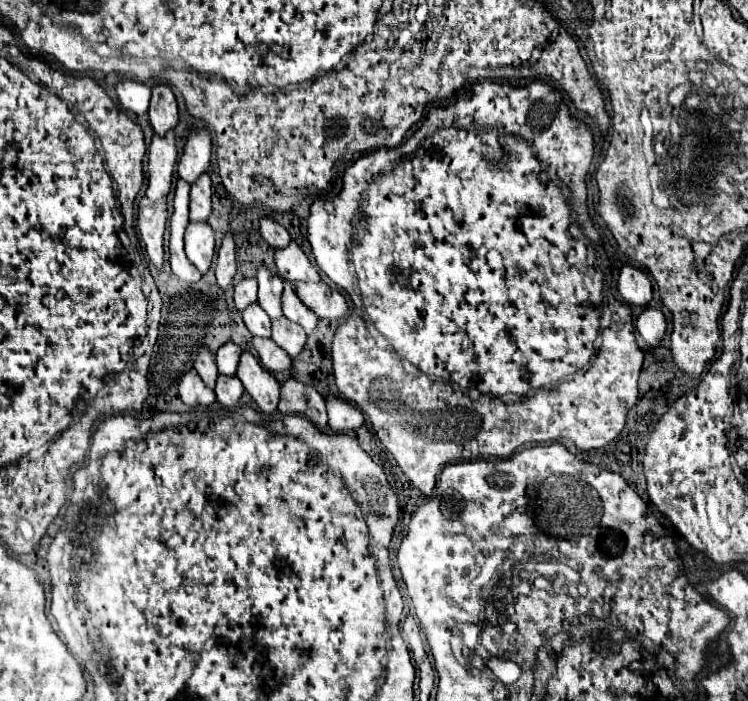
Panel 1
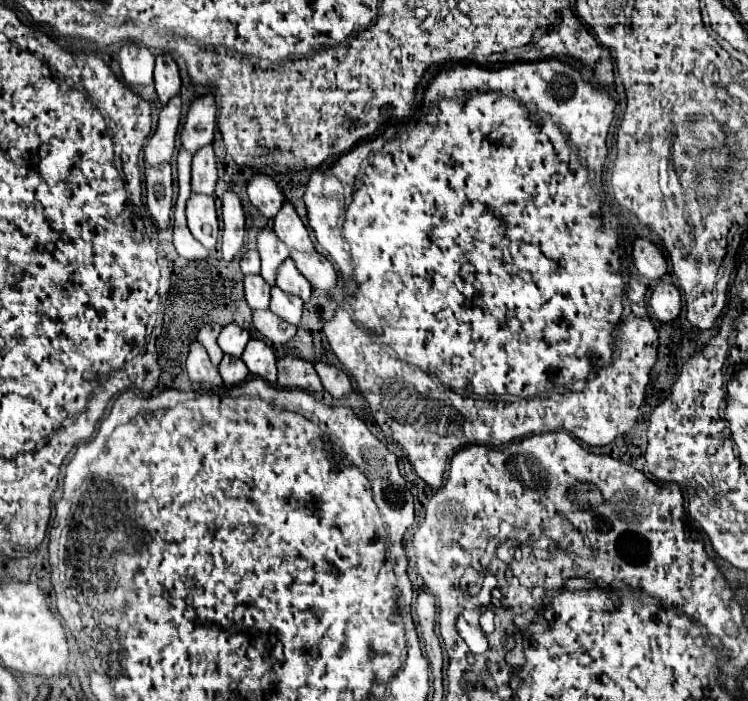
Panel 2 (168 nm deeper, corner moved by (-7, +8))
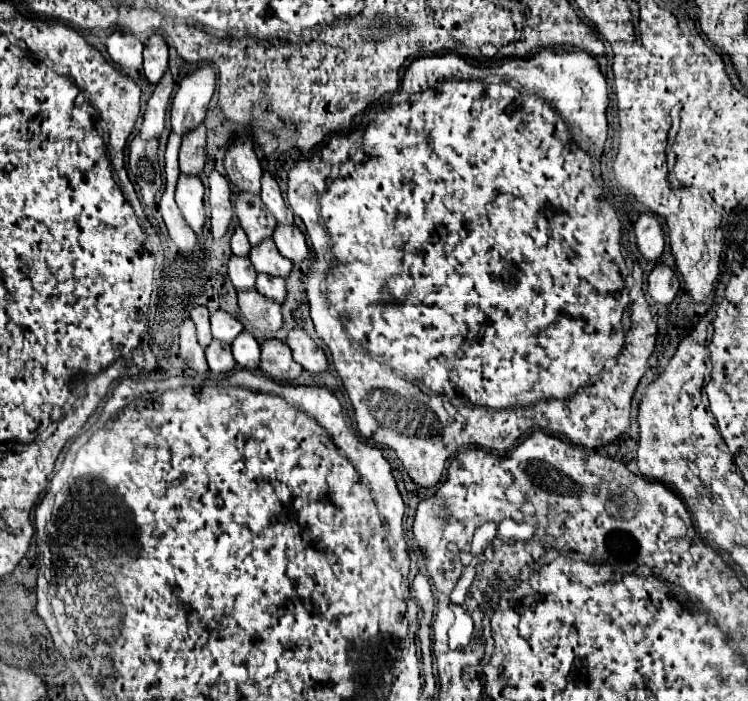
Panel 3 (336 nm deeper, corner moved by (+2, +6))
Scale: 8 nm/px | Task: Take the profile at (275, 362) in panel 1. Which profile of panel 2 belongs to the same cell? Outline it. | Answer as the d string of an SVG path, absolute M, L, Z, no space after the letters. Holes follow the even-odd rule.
M270 309L262 313L252 313L252 315L254 315L254 327L274 345L286 345L288 341L294 339L296 327L286 325L286 321L280 321L280 317L276 317Z

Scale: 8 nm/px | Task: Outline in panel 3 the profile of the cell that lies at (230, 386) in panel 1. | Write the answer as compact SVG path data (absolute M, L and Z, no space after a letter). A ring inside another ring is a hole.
M213 339L209 343L209 347L205 349L207 353L207 363L209 363L209 369L213 373L229 373L235 369L235 359L231 355L231 345L229 343L221 343L217 339Z

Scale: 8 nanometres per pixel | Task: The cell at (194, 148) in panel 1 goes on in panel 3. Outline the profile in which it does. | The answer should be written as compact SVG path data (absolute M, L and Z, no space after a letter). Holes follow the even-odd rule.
M203 65L185 75L171 103L171 127L177 135L185 135L203 123L215 91L215 69Z

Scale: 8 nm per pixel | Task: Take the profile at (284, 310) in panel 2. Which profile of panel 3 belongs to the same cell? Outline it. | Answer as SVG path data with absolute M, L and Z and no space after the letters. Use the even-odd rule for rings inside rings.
M259 273L255 289L259 289L261 295L265 295L269 299L275 299L279 303L285 299L285 281L279 279L279 277L271 277L267 273Z

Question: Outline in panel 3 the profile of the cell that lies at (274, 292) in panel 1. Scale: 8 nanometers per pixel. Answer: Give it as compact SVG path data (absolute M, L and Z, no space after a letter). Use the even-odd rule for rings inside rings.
M239 191L235 199L235 213L251 243L259 243L261 239L273 235L277 221L271 211L263 205L259 193Z

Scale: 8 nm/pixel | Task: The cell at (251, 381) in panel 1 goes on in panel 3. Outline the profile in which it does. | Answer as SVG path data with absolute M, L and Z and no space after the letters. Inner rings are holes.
M241 331L235 341L231 343L231 349L233 349L233 357L237 361L239 367L245 367L245 369L253 369L257 371L259 369L259 343L255 341L255 337L249 333L249 331Z

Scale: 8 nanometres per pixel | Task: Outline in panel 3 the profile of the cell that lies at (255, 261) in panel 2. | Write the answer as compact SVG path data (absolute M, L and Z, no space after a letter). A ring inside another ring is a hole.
M237 227L237 229L233 231L233 235L231 235L231 251L233 251L235 255L247 255L249 249L251 249L251 243L249 243L245 231L243 231L241 227Z

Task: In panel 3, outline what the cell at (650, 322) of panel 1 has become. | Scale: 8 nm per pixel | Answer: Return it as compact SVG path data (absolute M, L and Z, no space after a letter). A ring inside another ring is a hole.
M657 263L653 267L653 271L649 273L649 295L657 301L657 303L671 303L673 297L679 291L679 277L677 271L671 269L665 263Z

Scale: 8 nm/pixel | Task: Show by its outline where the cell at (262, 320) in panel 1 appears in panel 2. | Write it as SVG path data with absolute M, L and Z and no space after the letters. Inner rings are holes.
M260 275L256 277L244 277L244 291L246 301L252 311L264 311L270 305L270 289L268 283L262 281Z

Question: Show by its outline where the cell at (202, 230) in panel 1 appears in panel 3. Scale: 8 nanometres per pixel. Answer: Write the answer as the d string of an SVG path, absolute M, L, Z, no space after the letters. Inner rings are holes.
M179 175L177 191L175 191L177 205L191 225L191 229L199 235L205 225L205 207L203 207L203 183L197 175Z

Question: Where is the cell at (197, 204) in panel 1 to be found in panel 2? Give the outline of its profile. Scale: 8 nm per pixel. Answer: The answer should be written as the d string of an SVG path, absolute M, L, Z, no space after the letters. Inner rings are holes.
M206 145L204 149L200 149L200 153L194 155L194 161L192 161L192 191L214 195L216 179L218 177L216 177L214 151L212 151L212 145Z

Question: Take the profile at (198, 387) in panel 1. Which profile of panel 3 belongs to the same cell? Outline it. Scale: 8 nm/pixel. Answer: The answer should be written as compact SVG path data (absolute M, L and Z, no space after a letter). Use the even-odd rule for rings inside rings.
M185 319L181 325L181 357L187 361L187 365L199 373L207 373L207 361L205 361L205 349L197 341L195 323L191 319Z

